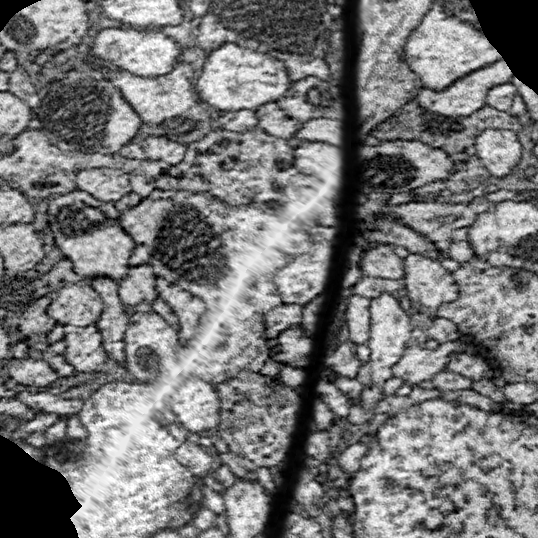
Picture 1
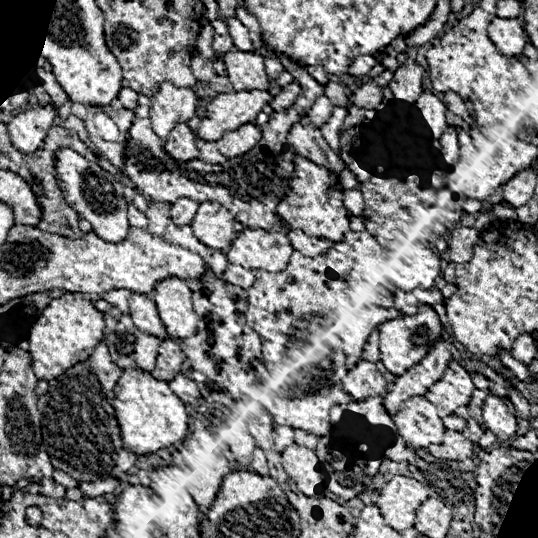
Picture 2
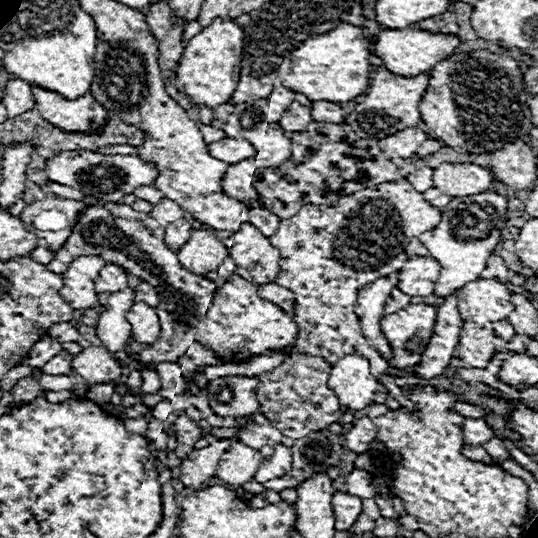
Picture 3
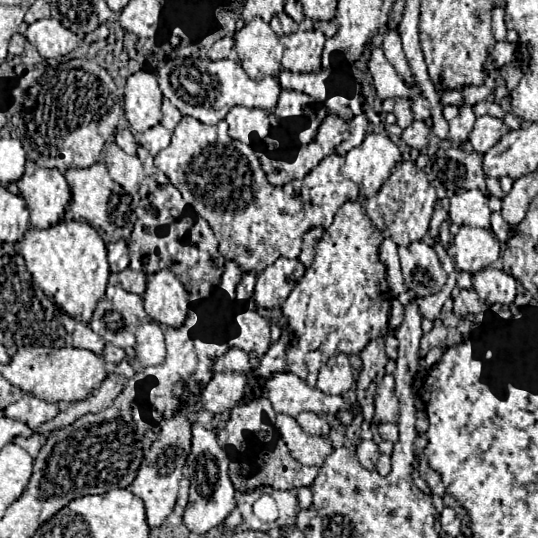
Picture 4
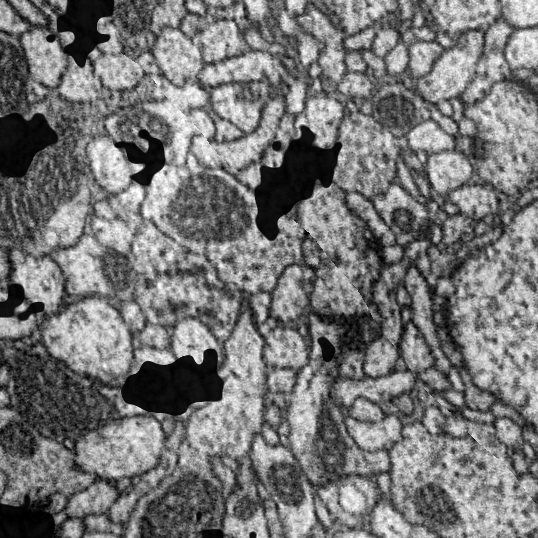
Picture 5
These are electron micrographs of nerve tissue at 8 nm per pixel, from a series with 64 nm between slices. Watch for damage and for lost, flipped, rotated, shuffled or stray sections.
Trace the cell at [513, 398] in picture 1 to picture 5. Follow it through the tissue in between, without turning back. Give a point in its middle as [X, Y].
[510, 434]

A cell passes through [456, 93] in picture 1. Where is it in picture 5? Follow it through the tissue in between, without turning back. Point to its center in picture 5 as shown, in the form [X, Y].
[245, 519]

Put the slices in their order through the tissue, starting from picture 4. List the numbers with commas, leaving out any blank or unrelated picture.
4, 5, 3, 2, 1

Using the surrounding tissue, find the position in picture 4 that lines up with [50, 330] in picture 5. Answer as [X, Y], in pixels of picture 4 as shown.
[35, 241]

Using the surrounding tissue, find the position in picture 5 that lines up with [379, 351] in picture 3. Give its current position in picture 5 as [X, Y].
[279, 117]

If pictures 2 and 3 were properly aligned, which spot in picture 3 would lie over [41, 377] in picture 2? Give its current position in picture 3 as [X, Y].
[230, 28]

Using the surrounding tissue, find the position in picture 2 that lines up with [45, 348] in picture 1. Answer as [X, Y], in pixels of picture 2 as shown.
[470, 421]

